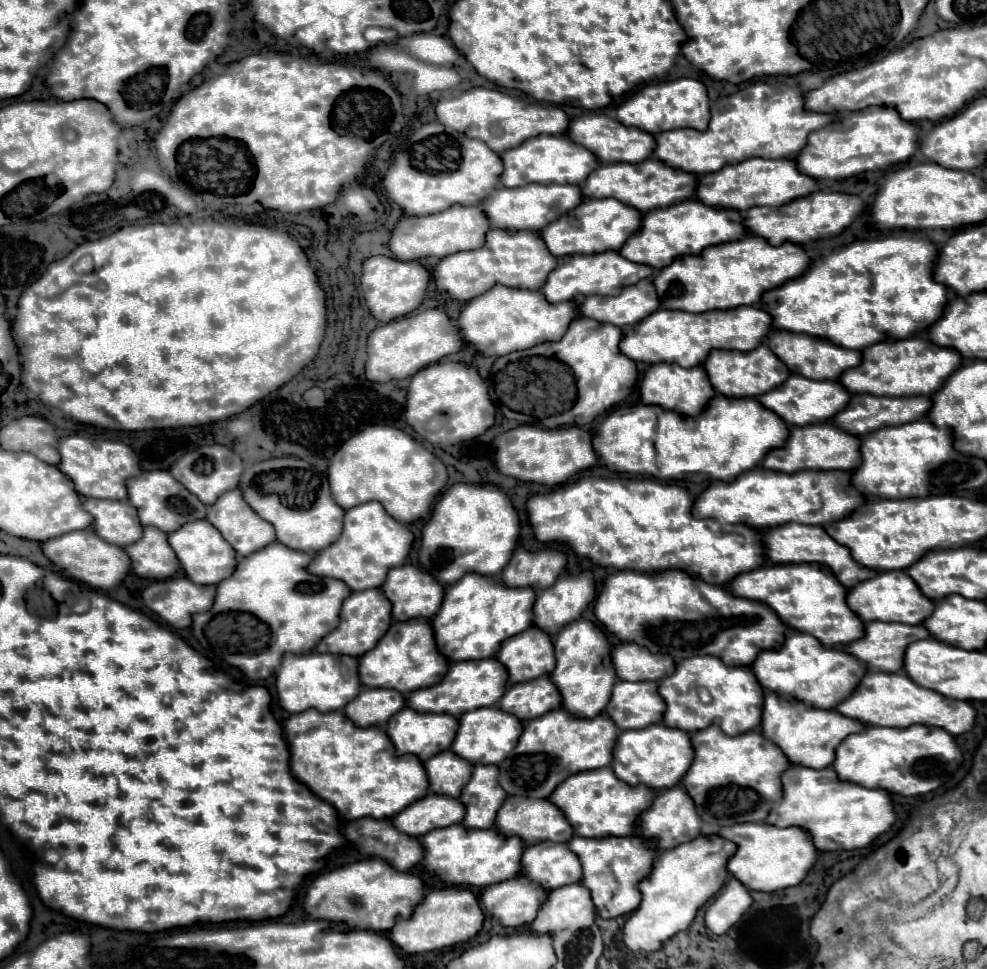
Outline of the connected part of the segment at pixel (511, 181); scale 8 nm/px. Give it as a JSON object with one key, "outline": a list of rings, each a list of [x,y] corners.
{"outline":[[[538,135],[538,137],[526,139],[518,147],[504,151],[500,159],[504,165],[500,183],[504,187],[522,187],[528,183],[576,185],[576,183],[584,183],[584,179],[598,167],[590,151],[584,151],[584,147],[576,147],[576,143],[568,143],[564,135]]]}

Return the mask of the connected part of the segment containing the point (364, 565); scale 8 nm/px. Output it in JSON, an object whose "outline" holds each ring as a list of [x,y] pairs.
{"outline":[[[376,501],[352,507],[344,513],[344,527],[342,535],[328,545],[324,551],[316,553],[312,563],[306,567],[308,573],[318,577],[330,577],[344,581],[350,591],[364,591],[364,589],[376,589],[384,583],[386,573],[392,567],[404,565],[410,547],[412,547],[414,535],[412,531],[392,519],[384,507]]]}

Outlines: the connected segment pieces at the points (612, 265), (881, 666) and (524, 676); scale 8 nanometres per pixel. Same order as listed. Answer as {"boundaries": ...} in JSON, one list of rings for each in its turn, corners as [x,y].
{"boundaries":[[[[606,251],[598,255],[572,255],[560,261],[560,265],[550,271],[544,287],[540,289],[548,303],[560,301],[576,301],[588,295],[618,295],[624,287],[630,287],[642,279],[652,277],[650,267],[640,267],[638,263],[628,263],[628,259],[620,259],[620,253]]],[[[872,621],[864,625],[864,637],[848,643],[844,651],[854,655],[860,663],[866,663],[870,669],[896,673],[902,669],[904,649],[912,641],[928,637],[930,633],[922,625]]],[[[530,627],[512,639],[506,639],[496,655],[508,673],[508,683],[526,683],[554,671],[554,647],[552,639],[544,631]]]]}

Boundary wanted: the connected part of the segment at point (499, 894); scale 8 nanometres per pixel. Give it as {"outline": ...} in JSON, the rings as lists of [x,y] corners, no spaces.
{"outline":[[[514,877],[486,887],[480,893],[480,907],[502,927],[524,927],[536,917],[544,899],[542,887],[532,887],[528,879]]]}

